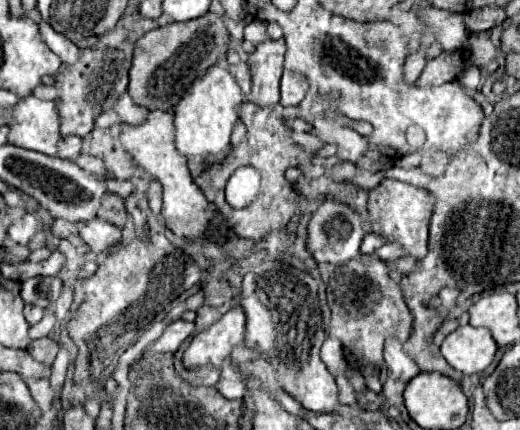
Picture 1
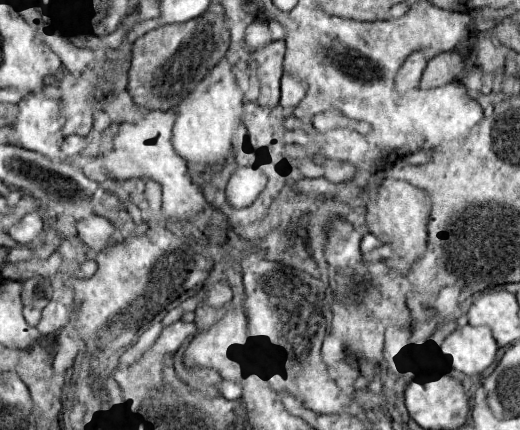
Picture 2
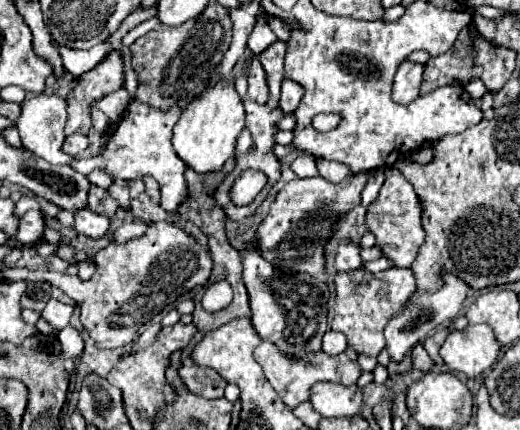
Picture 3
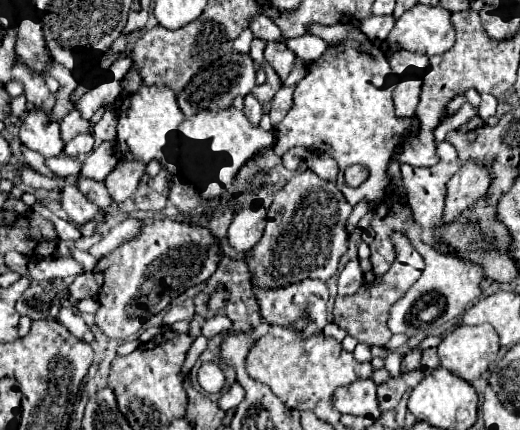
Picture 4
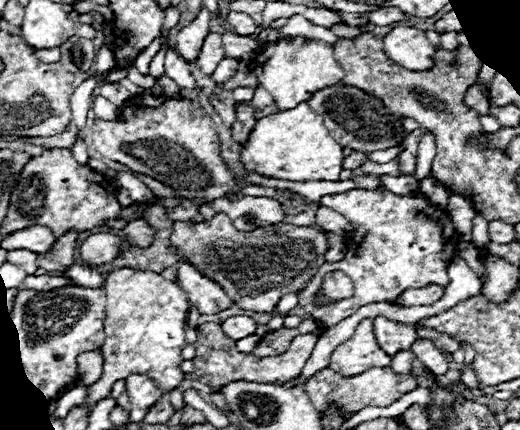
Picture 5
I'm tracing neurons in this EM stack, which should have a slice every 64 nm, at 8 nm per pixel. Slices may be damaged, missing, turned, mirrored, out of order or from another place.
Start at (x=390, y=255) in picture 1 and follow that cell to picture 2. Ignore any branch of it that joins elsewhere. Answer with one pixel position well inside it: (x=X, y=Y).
(x=380, y=253)

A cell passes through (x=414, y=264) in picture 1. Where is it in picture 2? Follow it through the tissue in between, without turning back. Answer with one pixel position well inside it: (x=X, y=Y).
(x=395, y=263)

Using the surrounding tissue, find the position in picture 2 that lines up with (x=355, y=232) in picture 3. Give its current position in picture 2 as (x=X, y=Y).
(x=355, y=232)

